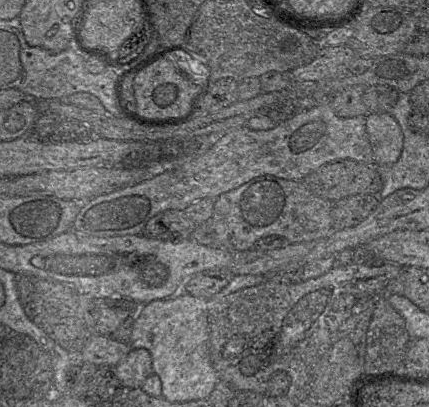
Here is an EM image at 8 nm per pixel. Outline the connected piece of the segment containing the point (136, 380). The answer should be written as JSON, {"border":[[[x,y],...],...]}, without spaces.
{"border":[[[131,348],[126,357],[114,367],[114,371],[124,388],[141,388],[153,374],[151,354],[144,348]]]}

